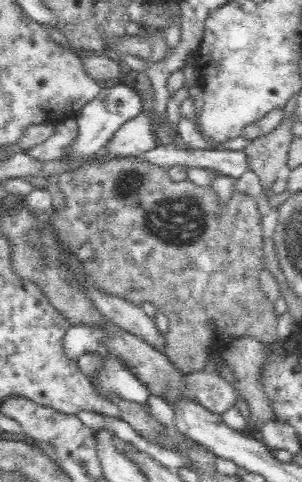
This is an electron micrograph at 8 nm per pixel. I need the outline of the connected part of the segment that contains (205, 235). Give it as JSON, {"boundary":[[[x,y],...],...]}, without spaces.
{"boundary":[[[135,156],[111,157],[111,159],[97,159],[85,163],[83,167],[71,169],[58,175],[57,186],[65,197],[64,209],[52,208],[47,218],[51,221],[53,231],[56,233],[61,246],[70,251],[75,251],[82,244],[88,242],[94,250],[95,259],[80,263],[80,271],[86,277],[86,283],[90,283],[93,289],[100,289],[105,293],[112,293],[121,299],[126,299],[135,305],[142,305],[145,302],[152,303],[161,310],[168,319],[168,333],[165,337],[164,354],[171,360],[171,363],[183,374],[190,374],[207,369],[209,366],[209,355],[216,352],[217,347],[223,347],[235,336],[251,336],[264,344],[273,344],[278,341],[277,313],[275,313],[275,302],[270,301],[261,289],[259,280],[260,271],[264,268],[264,233],[261,227],[262,217],[257,210],[257,199],[253,196],[235,191],[230,197],[231,201],[223,204],[219,202],[217,193],[213,186],[199,185],[188,178],[175,182],[168,174],[165,167],[153,165]]]}

